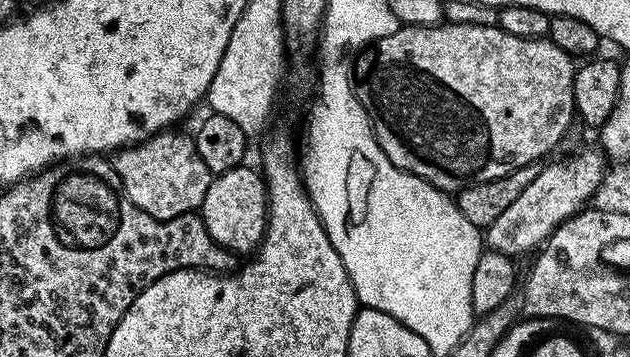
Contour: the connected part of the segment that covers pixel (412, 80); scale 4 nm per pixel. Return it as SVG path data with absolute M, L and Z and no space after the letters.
M442 23L440 25L401 25L394 33L375 42L377 62L369 73L365 85L356 86L357 98L369 116L369 125L373 128L373 138L383 147L383 155L403 171L431 183L444 193L456 195L466 189L470 183L490 181L511 173L514 169L540 162L565 137L569 124L575 121L573 104L574 58L567 51L555 47L555 43L545 37L520 37L507 35L497 25L479 26L459 23L458 25Z

